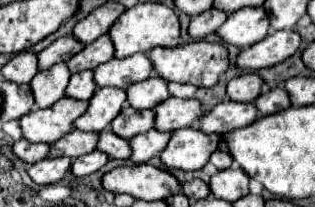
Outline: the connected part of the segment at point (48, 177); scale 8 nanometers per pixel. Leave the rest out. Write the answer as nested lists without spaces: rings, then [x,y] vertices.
[[[43,159],[29,167],[29,177],[37,185],[51,185],[61,181],[71,167],[71,159]]]

